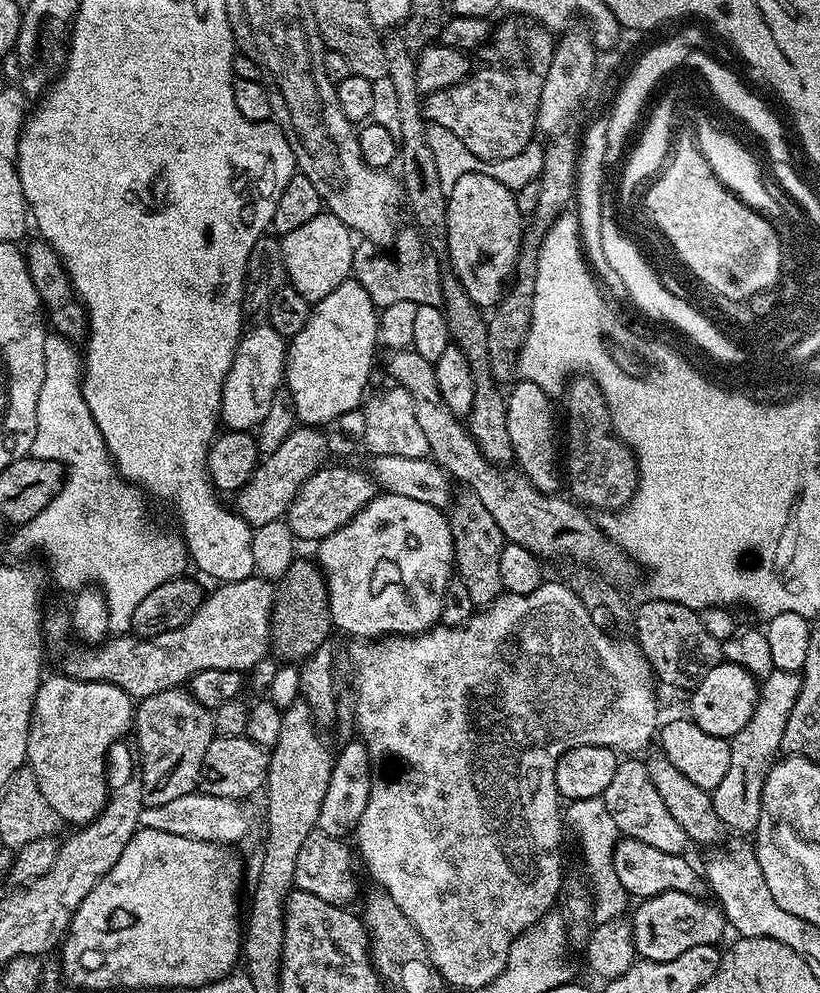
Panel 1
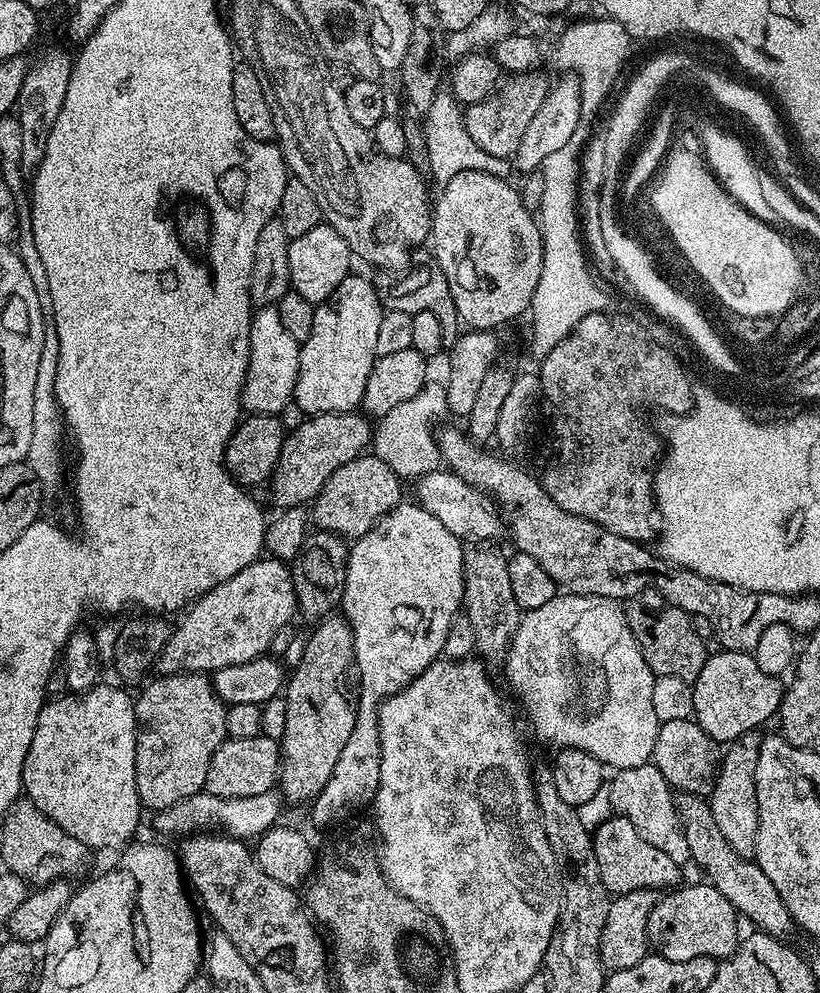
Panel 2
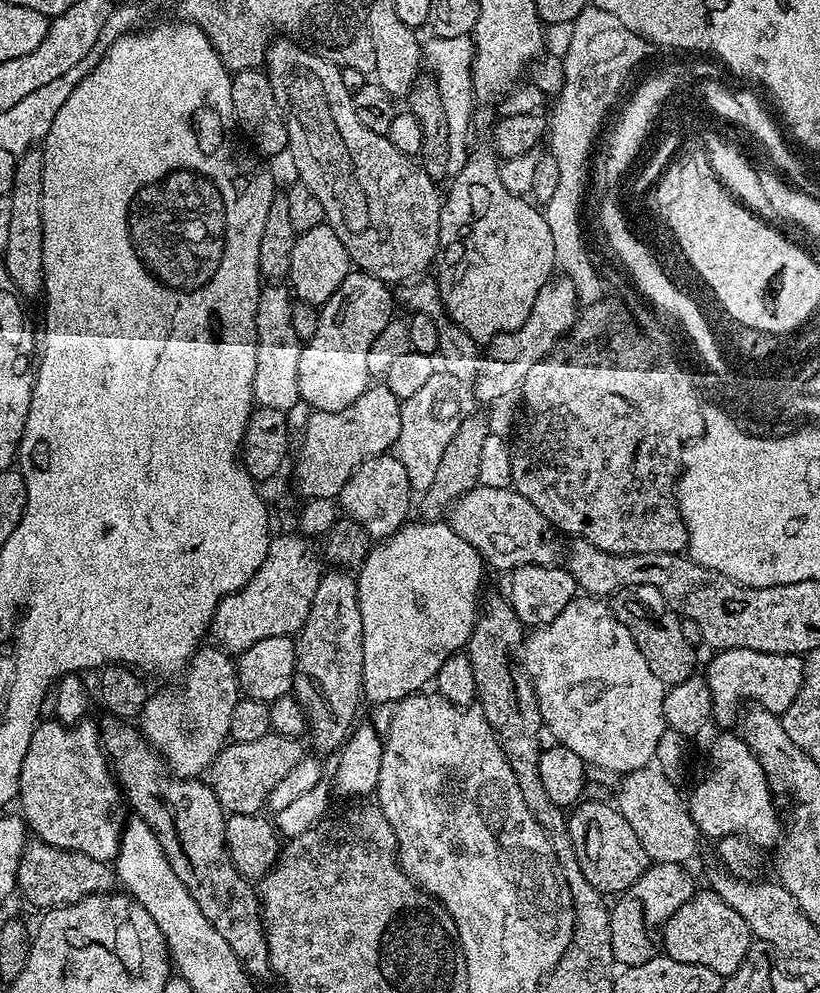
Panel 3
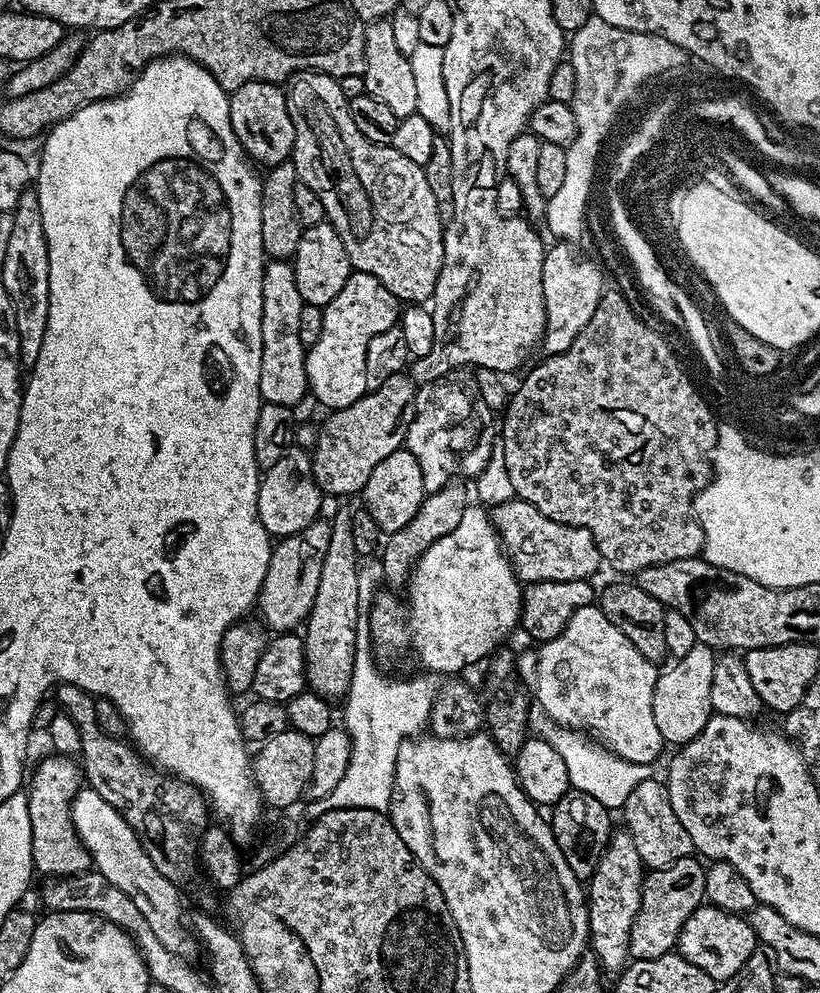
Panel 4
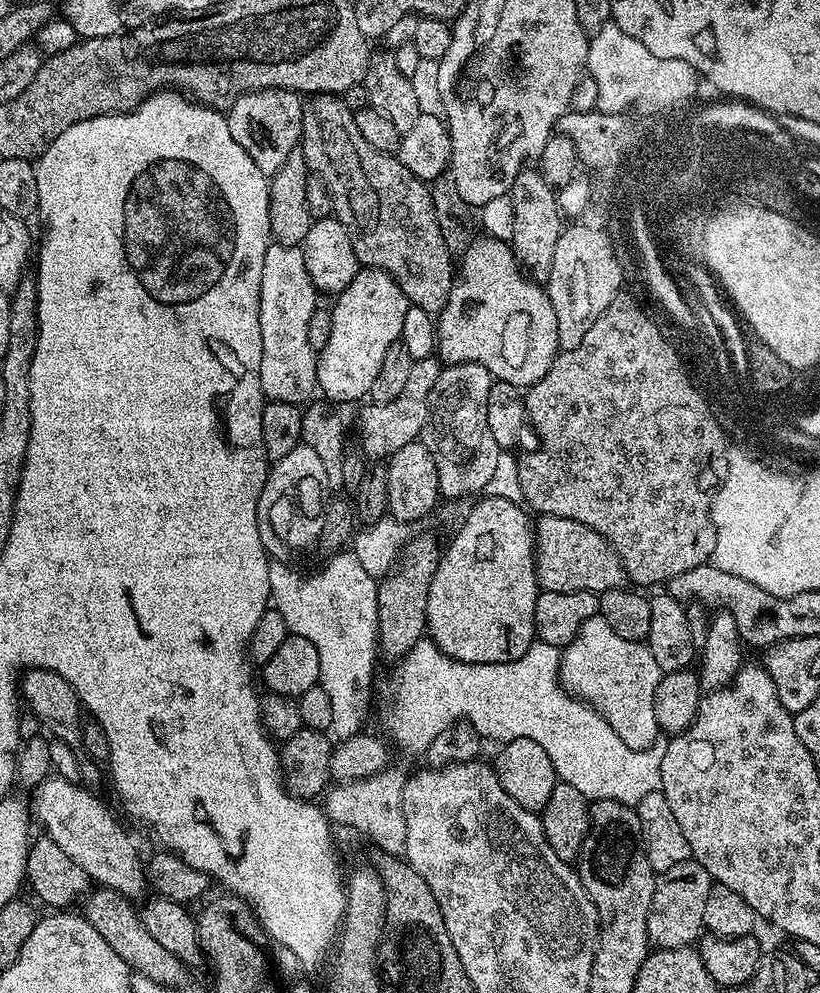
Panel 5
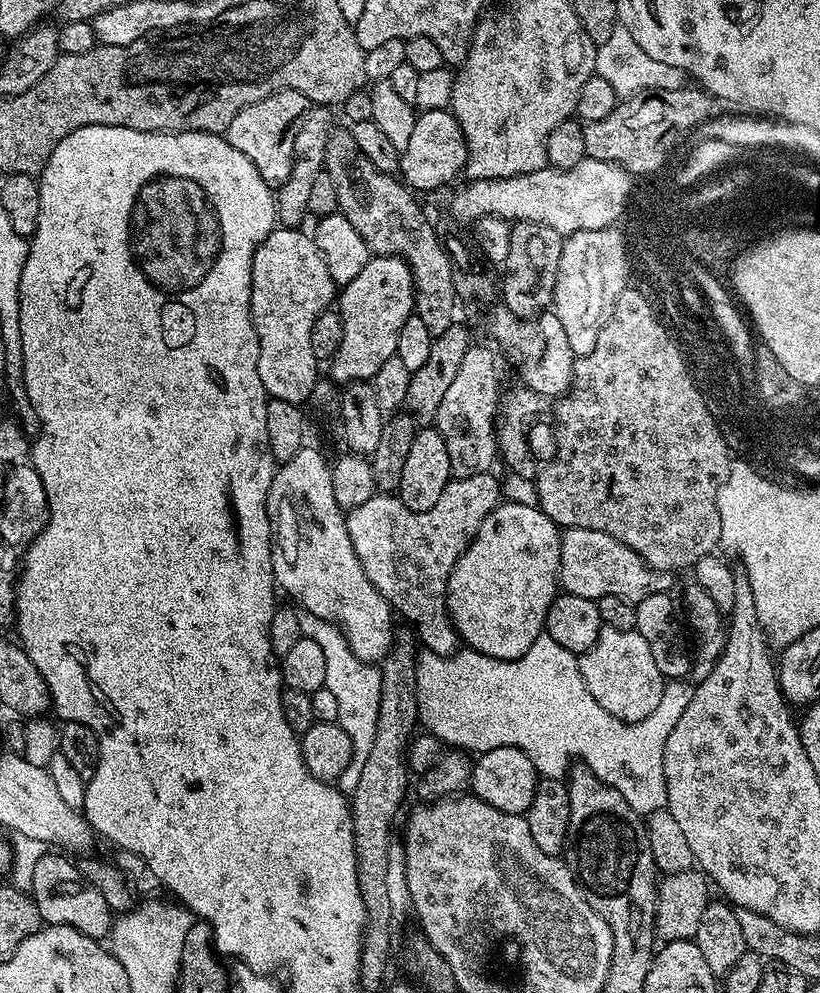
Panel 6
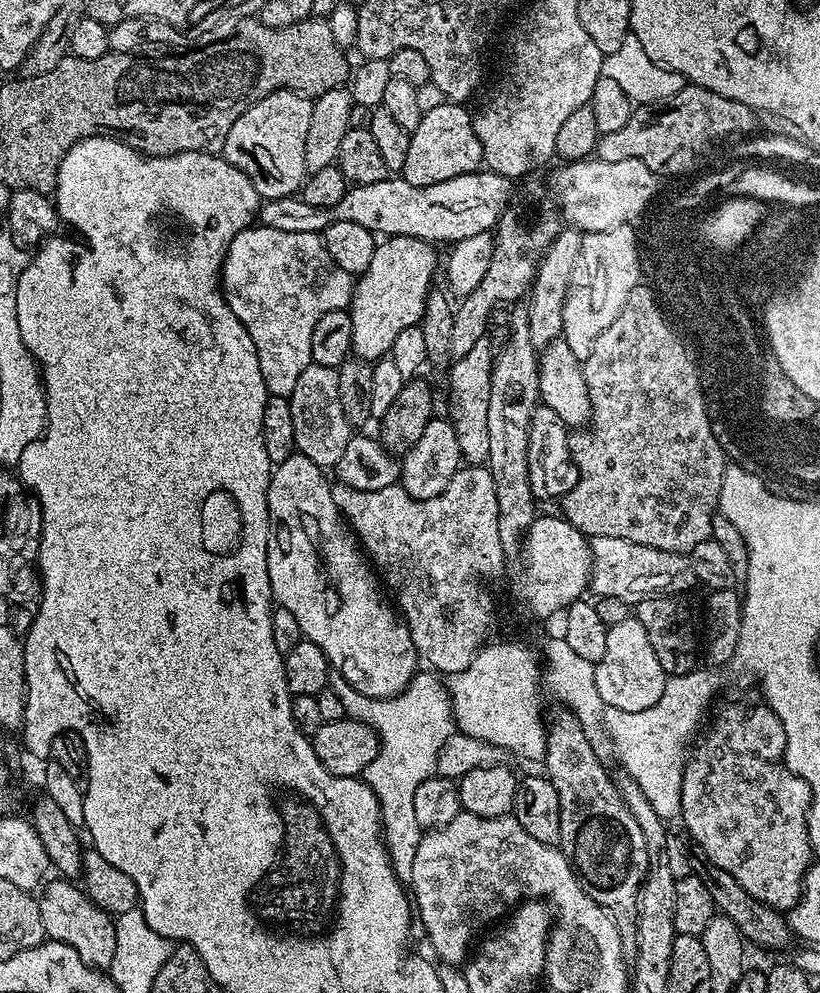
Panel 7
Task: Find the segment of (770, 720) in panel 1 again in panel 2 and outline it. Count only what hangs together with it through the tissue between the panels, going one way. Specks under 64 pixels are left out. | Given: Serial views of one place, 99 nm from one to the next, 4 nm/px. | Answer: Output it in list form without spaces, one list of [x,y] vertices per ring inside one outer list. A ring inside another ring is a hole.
[[[747,732],[727,745],[728,753],[723,753],[715,774],[710,803],[714,822],[726,837],[726,842],[739,854],[751,857],[756,851],[758,838],[758,802],[756,801],[756,771],[761,737],[756,732]]]

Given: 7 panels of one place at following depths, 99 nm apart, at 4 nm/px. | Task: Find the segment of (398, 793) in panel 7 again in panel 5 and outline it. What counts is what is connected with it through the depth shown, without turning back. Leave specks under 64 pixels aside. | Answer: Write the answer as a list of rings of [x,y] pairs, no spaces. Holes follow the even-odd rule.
[[[340,550],[328,558],[328,565],[321,572],[308,577],[287,568],[289,565],[283,560],[269,559],[270,600],[278,614],[282,614],[291,635],[314,642],[318,650],[319,684],[326,690],[334,710],[330,732],[342,741],[362,732],[372,704],[376,652],[378,656],[378,580],[358,562],[355,551]]]

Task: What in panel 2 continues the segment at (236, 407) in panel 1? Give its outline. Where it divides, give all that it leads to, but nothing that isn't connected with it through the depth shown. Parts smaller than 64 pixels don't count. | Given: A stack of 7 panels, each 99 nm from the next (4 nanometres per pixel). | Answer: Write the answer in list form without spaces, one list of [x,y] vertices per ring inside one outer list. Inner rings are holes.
[[[260,306],[253,311],[250,326],[250,358],[244,388],[240,392],[240,403],[245,413],[257,416],[275,416],[287,404],[293,403],[300,369],[300,346],[301,341],[290,338],[286,326],[282,326],[282,318],[278,318],[278,310],[275,306]]]

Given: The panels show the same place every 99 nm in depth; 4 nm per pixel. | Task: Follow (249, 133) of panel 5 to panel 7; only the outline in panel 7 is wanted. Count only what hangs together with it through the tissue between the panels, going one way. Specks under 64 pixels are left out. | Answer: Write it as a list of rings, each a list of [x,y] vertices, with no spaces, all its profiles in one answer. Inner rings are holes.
[[[299,92],[266,94],[230,126],[222,145],[224,159],[242,170],[264,200],[297,195],[306,179],[306,133],[310,126],[312,100]]]

